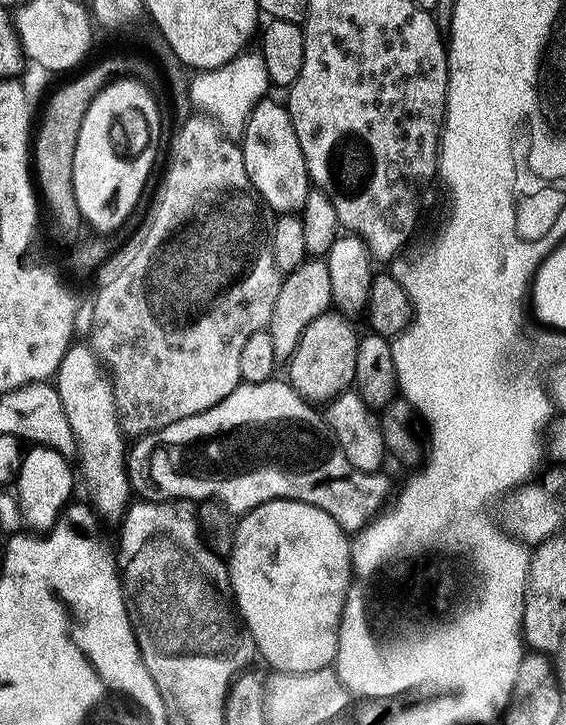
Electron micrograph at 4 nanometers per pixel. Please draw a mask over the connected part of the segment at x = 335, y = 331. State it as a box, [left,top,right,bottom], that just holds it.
[287,310,358,402]

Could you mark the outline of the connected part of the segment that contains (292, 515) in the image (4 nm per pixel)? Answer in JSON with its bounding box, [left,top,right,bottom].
[230,500,354,674]

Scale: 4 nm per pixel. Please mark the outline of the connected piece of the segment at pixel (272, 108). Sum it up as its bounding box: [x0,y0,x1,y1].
[242,98,310,214]

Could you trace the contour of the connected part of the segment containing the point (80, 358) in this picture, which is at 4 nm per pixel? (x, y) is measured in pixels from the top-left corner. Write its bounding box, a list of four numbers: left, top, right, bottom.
[54,347,134,522]

